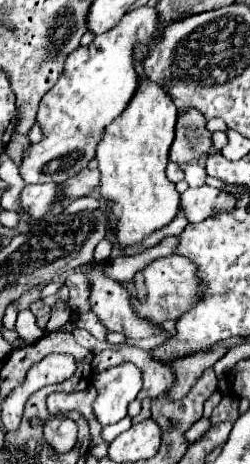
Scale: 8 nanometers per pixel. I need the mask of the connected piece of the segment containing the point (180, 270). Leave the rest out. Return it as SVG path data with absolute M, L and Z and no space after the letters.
M170 255L170 257L152 261L148 267L144 267L144 277L146 277L146 287L148 287L146 303L136 299L132 281L128 281L124 285L126 285L126 289L132 291L132 297L136 301L134 309L138 311L138 315L142 315L158 325L164 323L166 319L180 319L180 315L184 315L190 307L194 307L206 295L206 289L202 289L202 281L198 277L198 267L194 267L194 263L182 255Z

